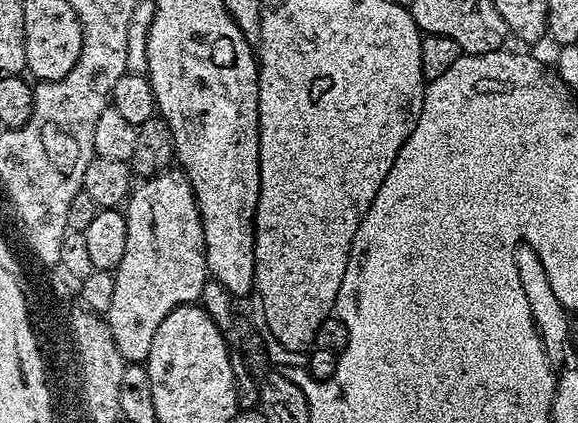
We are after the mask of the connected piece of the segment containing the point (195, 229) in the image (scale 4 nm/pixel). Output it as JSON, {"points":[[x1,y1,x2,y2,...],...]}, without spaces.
{"points":[[181,171,158,172,136,184,125,202,125,255,114,270,113,301,105,320,124,362,146,362,157,327,177,307,198,302,209,280,203,224,195,196]]}

